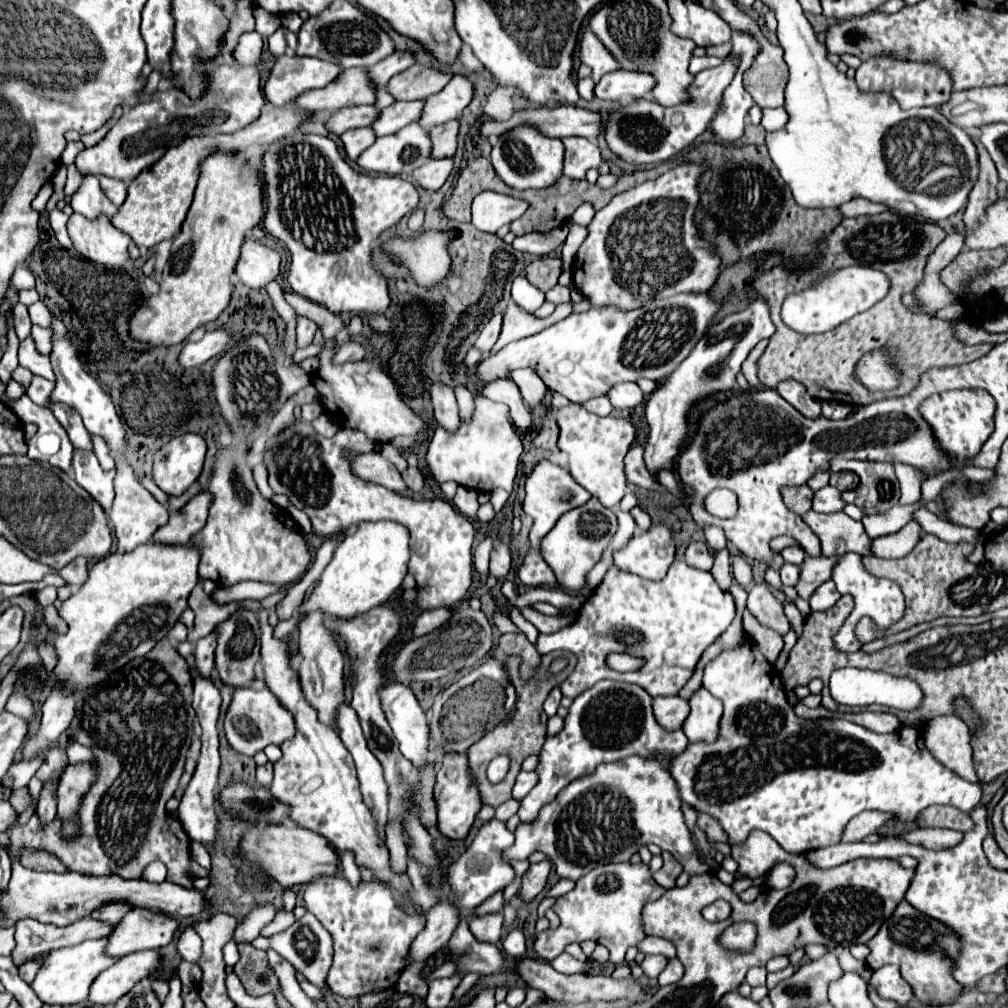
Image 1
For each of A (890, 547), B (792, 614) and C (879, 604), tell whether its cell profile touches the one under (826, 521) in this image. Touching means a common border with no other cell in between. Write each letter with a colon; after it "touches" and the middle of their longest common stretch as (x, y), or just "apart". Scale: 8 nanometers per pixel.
A: touches (870, 547)
B: apart
C: touches (849, 552)

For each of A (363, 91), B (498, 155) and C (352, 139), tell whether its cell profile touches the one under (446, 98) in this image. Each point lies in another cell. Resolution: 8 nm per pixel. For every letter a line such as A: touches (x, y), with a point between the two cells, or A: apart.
A: apart
B: apart
C: apart

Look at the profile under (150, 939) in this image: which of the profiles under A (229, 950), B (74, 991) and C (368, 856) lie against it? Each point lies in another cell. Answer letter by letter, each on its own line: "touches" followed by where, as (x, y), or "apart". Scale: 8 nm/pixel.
A: apart
B: touches (105, 950)
C: apart

